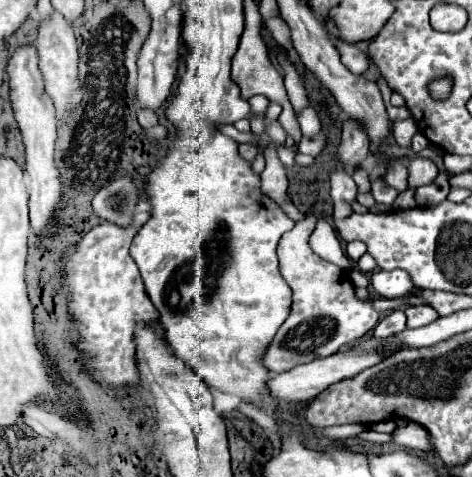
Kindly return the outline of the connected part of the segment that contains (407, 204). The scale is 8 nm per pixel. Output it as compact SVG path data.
M405 189L403 193L399 193L397 199L395 199L395 203L393 203L393 207L395 209L413 209L413 207L417 207L417 203L415 203L415 191L413 189Z

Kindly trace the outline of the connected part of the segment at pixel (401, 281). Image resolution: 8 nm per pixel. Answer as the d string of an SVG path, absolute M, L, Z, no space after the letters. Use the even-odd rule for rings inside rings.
M403 269L377 271L371 275L371 285L377 291L377 295L385 299L407 297L415 289L415 285L411 283L411 277L407 277L407 271Z

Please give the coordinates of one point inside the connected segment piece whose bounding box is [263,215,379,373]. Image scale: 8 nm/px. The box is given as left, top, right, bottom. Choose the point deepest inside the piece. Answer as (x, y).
(326, 316)

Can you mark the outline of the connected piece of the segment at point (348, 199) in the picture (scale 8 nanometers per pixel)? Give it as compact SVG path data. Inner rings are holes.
M331 167L331 199L333 199L333 207L335 219L345 219L349 215L353 215L351 203L357 197L357 185L351 179L349 173L345 173L339 167Z

